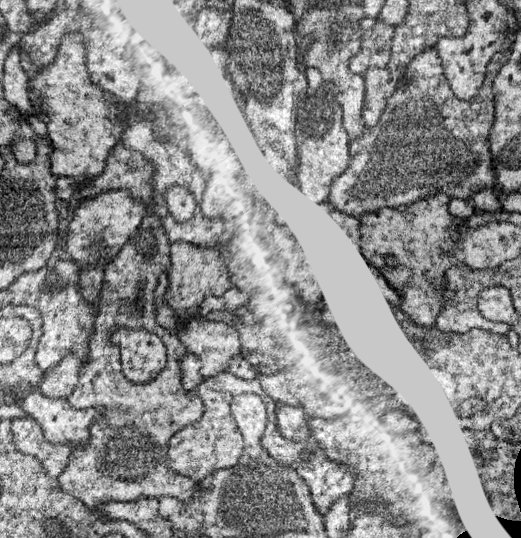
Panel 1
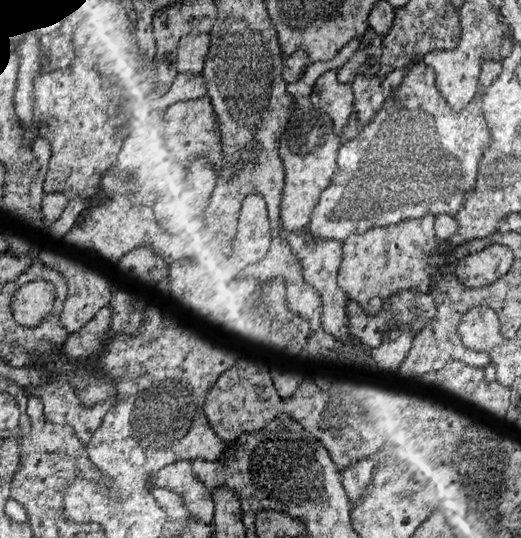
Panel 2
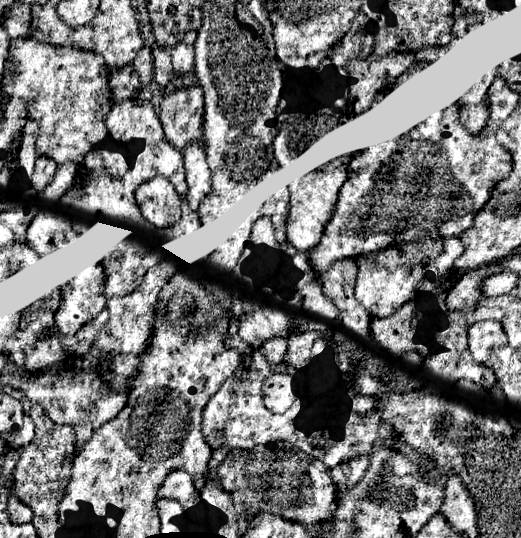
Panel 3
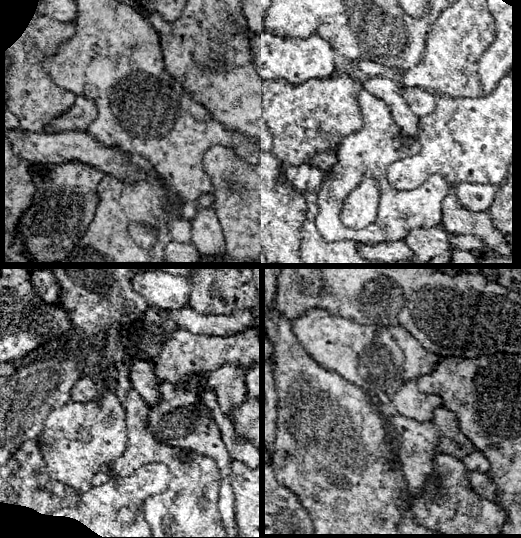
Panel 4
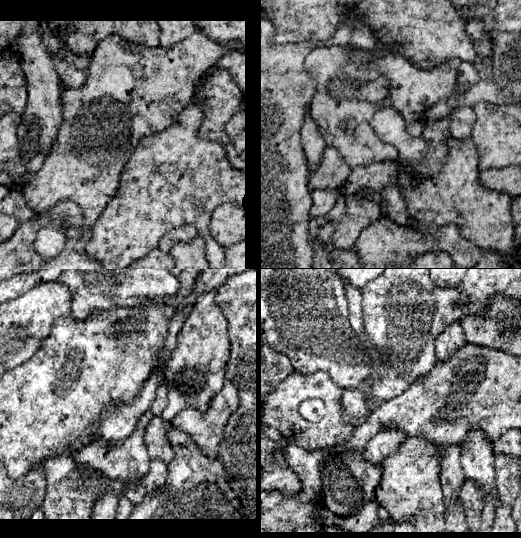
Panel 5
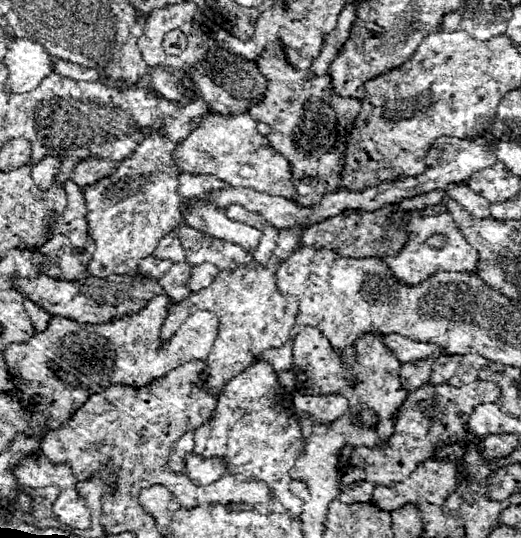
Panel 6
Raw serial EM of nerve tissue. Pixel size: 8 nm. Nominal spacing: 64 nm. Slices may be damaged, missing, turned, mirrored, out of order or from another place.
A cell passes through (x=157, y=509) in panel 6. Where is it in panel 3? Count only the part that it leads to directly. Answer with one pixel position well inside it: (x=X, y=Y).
(x=47, y=350)

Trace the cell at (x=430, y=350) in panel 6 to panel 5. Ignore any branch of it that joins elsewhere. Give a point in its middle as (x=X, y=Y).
(x=313, y=144)

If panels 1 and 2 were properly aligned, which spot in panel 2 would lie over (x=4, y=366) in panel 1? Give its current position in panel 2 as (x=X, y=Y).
(x=35, y=334)

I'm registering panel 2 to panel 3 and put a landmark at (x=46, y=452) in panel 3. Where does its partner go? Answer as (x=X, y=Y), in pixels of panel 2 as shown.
(x=43, y=450)

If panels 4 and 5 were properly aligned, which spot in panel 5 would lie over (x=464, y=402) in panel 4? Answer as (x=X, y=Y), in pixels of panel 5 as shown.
(x=178, y=479)

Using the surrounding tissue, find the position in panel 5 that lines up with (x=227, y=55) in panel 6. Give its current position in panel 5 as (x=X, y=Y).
(x=315, y=464)

